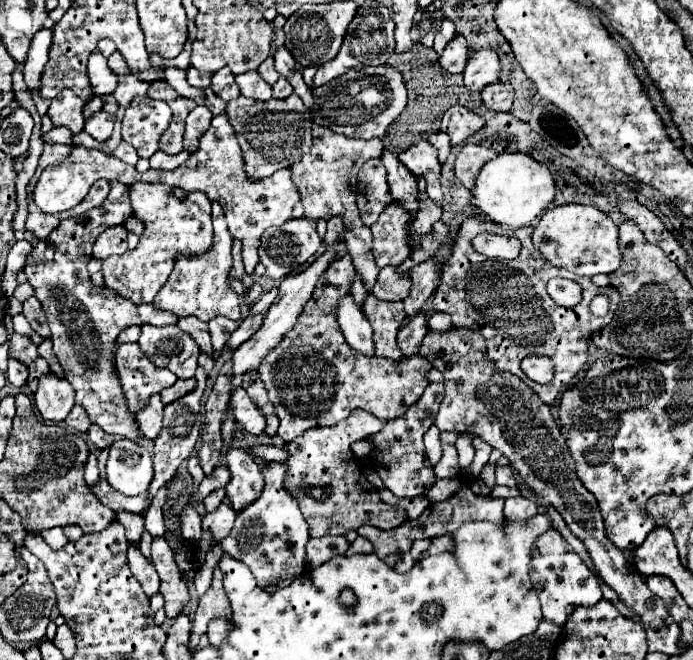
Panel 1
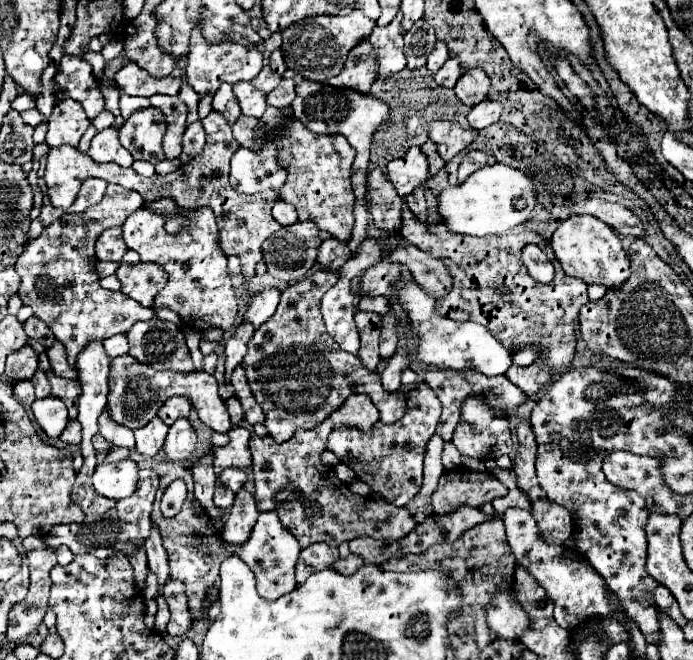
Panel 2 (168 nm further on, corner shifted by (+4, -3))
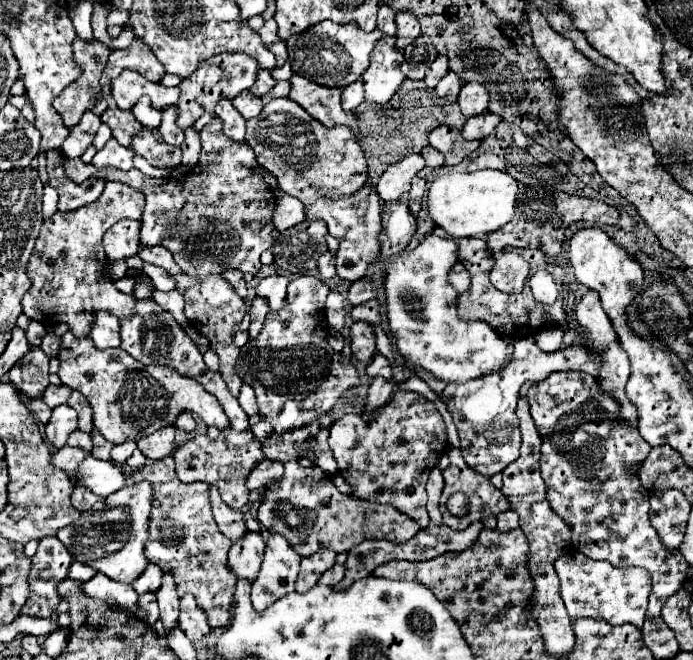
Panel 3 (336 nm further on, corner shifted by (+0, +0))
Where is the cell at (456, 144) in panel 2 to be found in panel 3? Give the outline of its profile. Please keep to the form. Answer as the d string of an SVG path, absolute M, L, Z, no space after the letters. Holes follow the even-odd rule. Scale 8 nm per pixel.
M440 125L434 131L430 131L430 145L446 157L446 165L456 165L474 149L478 149L480 141L466 141L460 135L460 129Z

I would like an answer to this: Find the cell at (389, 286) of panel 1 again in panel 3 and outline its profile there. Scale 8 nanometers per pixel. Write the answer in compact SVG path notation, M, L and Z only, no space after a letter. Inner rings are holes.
M370 299L366 303L360 303L356 305L350 315L352 315L352 321L368 321L372 325L380 325L382 323L382 315L380 315L380 309L382 305L376 301L376 299Z

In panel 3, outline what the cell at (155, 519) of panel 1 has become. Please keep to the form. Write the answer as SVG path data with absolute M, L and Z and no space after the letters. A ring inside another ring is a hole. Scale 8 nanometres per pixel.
M168 571L162 577L162 585L156 591L158 605L160 605L160 619L164 623L164 629L174 627L178 621L178 595L176 595L176 585L174 585L174 575Z

